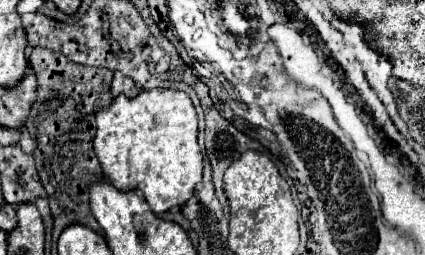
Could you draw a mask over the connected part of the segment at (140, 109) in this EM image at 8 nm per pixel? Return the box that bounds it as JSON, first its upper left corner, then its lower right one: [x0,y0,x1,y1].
[94,90,204,214]

